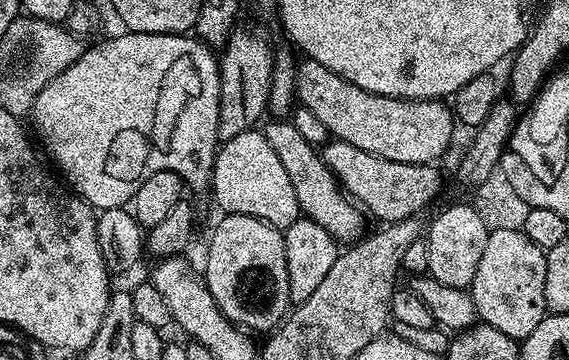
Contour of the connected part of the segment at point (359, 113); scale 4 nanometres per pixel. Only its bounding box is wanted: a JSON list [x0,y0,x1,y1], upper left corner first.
[295,58,457,164]

